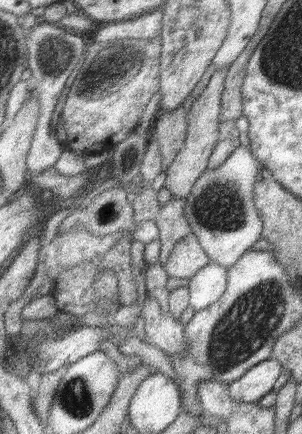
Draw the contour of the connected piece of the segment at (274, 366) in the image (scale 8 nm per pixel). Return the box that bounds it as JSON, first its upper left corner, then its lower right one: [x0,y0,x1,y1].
[230,357,282,403]

